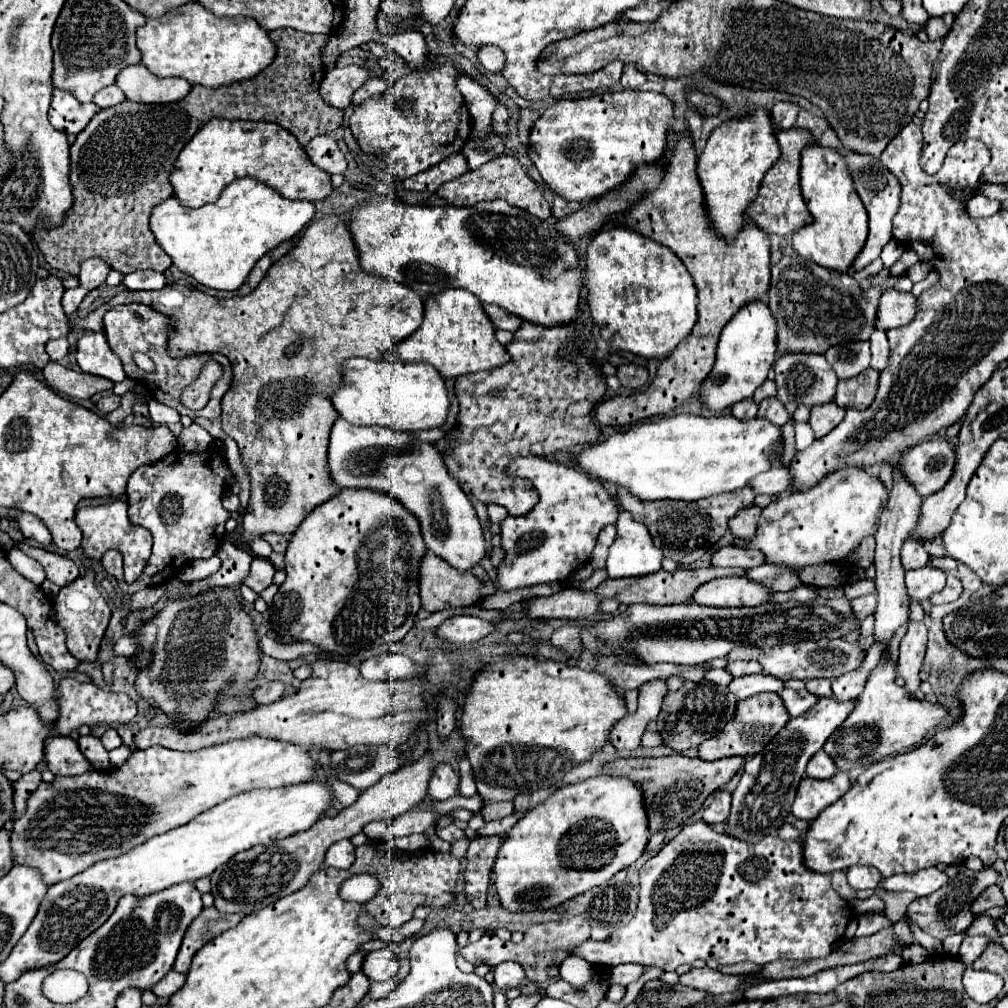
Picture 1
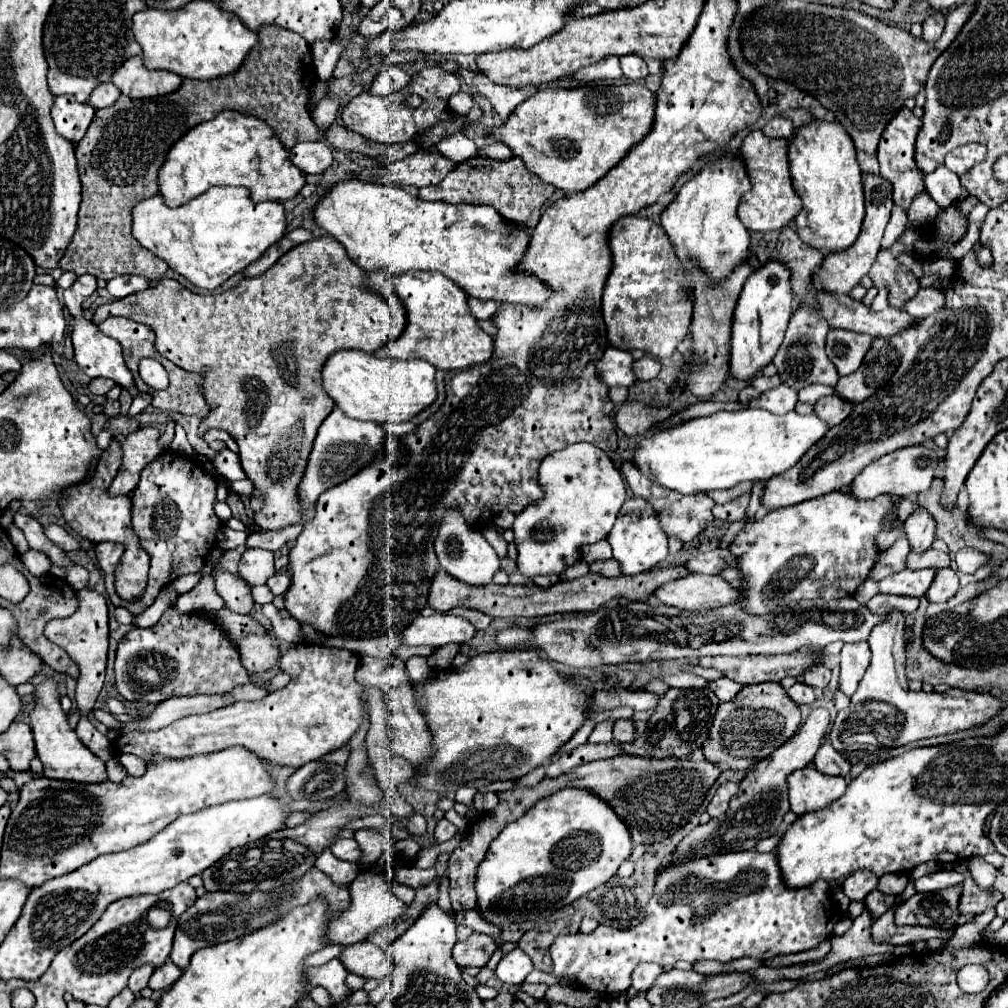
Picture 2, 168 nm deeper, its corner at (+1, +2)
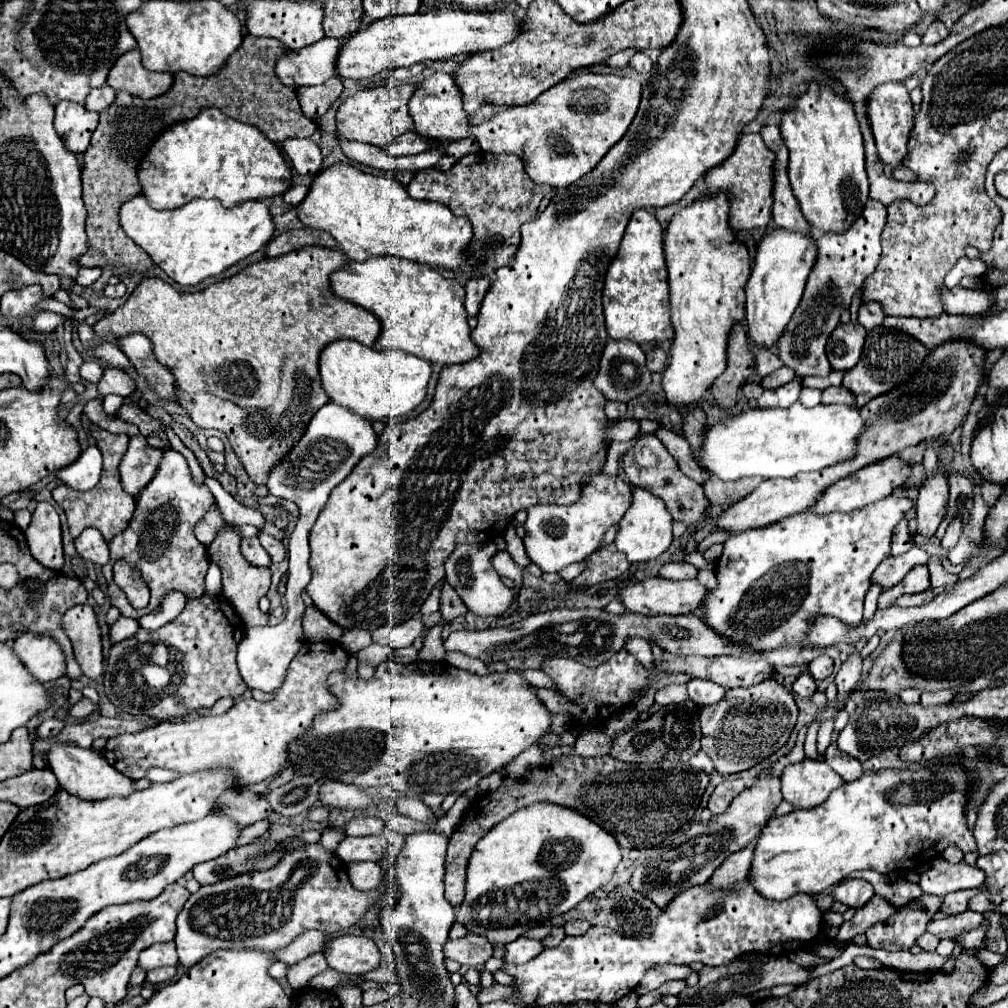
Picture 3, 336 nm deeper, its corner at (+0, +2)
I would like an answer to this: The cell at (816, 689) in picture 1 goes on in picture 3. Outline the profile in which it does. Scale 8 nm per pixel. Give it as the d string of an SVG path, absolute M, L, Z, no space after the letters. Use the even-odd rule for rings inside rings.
M819 655L817 659L813 659L809 663L807 669L809 669L809 675L815 681L823 681L823 679L827 679L833 673L833 659L829 655Z

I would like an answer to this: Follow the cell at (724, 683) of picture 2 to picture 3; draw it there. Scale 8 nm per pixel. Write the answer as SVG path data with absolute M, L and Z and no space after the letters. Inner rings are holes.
M691 679L687 683L687 691L689 691L689 697L697 705L713 705L725 697L727 689L723 689L723 685L719 685L719 683L711 683L711 681L703 681L703 679Z

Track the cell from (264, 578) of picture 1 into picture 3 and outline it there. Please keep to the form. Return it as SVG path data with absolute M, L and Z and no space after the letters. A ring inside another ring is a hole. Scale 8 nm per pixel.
M257 537L251 539L241 539L241 555L257 567L269 567L271 565L271 555L263 549Z

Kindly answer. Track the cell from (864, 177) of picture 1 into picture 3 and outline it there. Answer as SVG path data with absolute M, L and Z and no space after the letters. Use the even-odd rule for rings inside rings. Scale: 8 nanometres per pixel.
M869 199L863 213L851 225L851 229L847 229L843 235L825 233L817 241L819 257L807 279L805 295L777 345L779 359L783 361L785 367L791 367L795 371L795 377L799 379L807 375L827 377L831 373L831 365L827 363L827 355L825 355L825 343L831 331L839 325L841 311L851 305L855 291L863 287L863 281L867 279L867 275L875 271L879 263L879 255L881 255L879 235L883 231L885 217L887 217L887 207L883 203Z

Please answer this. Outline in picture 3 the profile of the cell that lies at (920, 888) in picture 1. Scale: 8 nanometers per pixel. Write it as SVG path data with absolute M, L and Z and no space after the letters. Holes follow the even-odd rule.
M941 857L931 861L931 867L921 875L919 887L923 893L941 895L961 891L961 889L977 889L985 881L985 873L979 867L971 867L967 863L947 863Z

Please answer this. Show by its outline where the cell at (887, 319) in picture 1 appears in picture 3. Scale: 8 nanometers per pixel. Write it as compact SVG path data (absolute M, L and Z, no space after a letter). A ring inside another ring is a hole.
M941 285L939 299L943 303L943 313L947 315L981 315L993 305L993 301L985 293L963 287L949 289Z

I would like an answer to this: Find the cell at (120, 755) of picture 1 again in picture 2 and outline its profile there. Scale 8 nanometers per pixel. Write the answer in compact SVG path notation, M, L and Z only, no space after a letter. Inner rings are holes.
M118 755L116 757L128 771L128 775L132 777L142 777L146 773L146 761L144 759L138 759L134 755Z

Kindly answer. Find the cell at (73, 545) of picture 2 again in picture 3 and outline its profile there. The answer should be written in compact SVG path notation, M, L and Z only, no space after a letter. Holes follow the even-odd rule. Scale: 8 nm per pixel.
M85 529L75 539L75 549L85 561L95 565L105 565L109 561L109 547L97 529Z

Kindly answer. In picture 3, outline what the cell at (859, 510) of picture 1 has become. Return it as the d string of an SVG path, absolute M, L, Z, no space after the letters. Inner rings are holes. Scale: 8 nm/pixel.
M889 495L851 513L815 515L815 511L809 509L803 511L803 515L783 519L783 523L771 523L771 527L731 535L725 541L719 563L715 565L719 585L705 597L703 621L717 633L737 643L747 643L751 651L769 651L781 645L803 645L807 623L817 613L833 615L849 625L859 625L863 617L863 597L871 587L871 575L883 559L891 557L893 529L911 507L911 499Z

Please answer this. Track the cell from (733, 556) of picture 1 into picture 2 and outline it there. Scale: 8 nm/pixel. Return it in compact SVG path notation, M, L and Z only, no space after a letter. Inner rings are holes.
M714 549L708 553L702 553L690 561L686 561L686 567L690 573L706 573L706 575L718 575L726 567L736 567L734 557L728 549Z

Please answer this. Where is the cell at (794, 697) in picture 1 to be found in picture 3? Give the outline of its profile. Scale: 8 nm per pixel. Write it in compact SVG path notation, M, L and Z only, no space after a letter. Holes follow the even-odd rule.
M803 673L795 683L793 683L793 693L799 697L813 697L813 693L817 691L817 683L815 679L811 679L809 673Z

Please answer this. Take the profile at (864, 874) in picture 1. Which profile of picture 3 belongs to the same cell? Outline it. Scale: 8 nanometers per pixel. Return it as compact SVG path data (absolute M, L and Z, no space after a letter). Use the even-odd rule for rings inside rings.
M847 879L839 883L833 891L835 901L841 901L849 907L863 907L873 897L873 887L863 879Z

